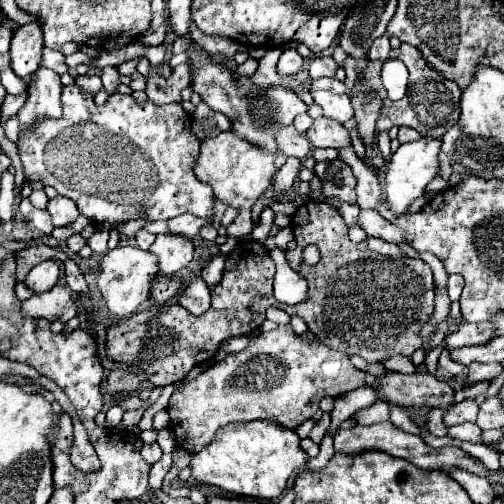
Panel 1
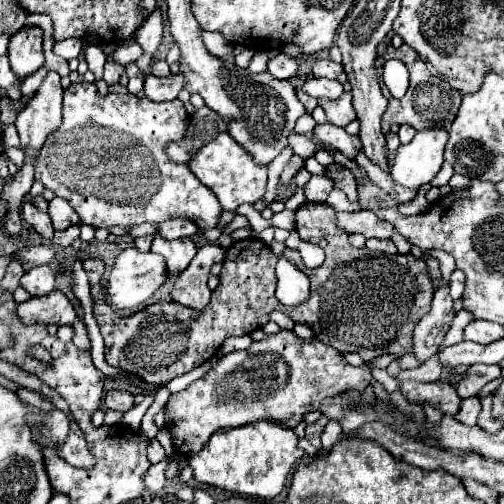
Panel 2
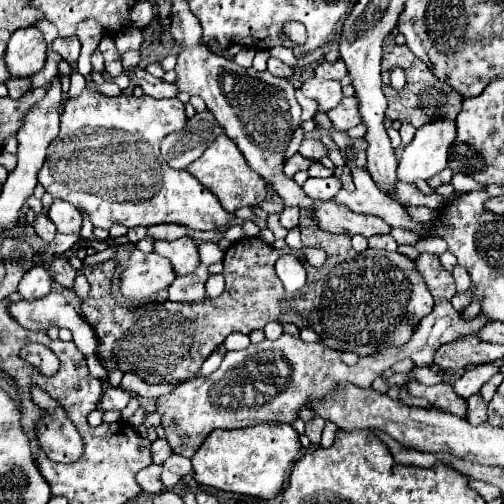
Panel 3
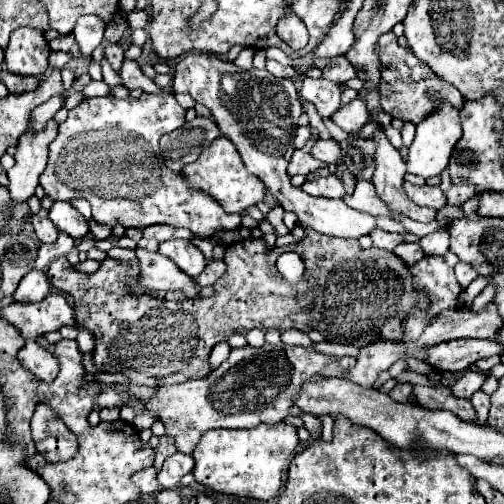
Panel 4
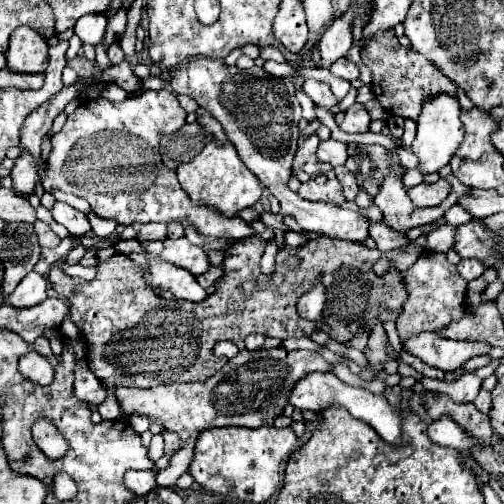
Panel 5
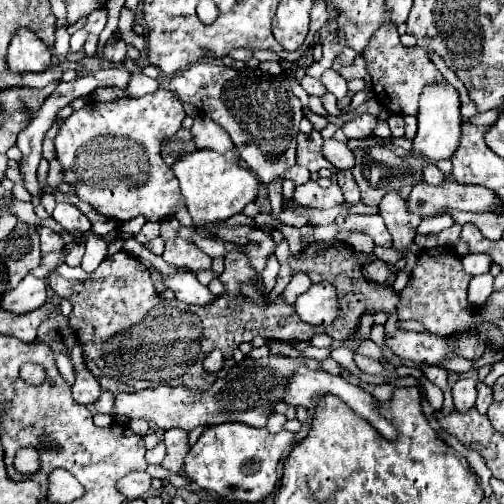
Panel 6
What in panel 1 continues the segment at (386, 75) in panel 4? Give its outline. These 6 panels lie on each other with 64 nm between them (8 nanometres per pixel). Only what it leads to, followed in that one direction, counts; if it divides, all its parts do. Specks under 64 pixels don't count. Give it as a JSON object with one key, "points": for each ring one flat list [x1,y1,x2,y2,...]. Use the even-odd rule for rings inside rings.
{"points":[[400,44,400,48,390,52,390,58,404,60,406,68,410,70,408,90,406,90,402,100,392,102,390,98,386,98,386,90,382,88,382,82,380,82,380,70,382,70,382,62,380,60,368,62,368,66,364,68,364,76,360,80,360,84,370,90,370,94,366,96,366,102,372,96,378,96,382,100,382,106,384,106,380,110,378,120,376,120,374,142,366,146,366,156,364,156,364,162,374,166,374,168,382,168,384,166,384,164,380,164,380,160,384,160,384,156,382,156,382,152,378,148,378,142,376,142,380,132,390,130,392,126,408,126,408,128,418,130,420,136,428,136,428,138,438,138,440,140,444,136,444,132,448,132,448,128,452,128,456,124,458,114,460,114,460,88,456,84,452,84,452,80,440,76,440,72,432,70,430,64,420,56,420,52,416,48,412,48,410,44]]}

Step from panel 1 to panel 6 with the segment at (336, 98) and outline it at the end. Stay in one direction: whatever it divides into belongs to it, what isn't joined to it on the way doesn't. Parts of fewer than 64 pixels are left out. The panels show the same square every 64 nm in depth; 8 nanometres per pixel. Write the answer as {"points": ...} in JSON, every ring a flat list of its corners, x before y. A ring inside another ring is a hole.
{"points":[[356,114,352,120,348,120,342,130,346,134,346,138,366,138,372,134,376,126,376,118,370,114]]}

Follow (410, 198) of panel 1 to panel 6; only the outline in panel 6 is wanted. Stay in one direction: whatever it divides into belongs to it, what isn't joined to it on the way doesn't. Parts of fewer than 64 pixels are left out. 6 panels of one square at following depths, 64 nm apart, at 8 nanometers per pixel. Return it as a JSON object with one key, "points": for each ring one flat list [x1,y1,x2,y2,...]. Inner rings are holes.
{"points":[[450,84,440,86,426,86,420,96,420,110,418,110,418,134,412,142,412,150,418,152,426,162,438,164,440,160,450,160,460,144,460,100,458,92]]}

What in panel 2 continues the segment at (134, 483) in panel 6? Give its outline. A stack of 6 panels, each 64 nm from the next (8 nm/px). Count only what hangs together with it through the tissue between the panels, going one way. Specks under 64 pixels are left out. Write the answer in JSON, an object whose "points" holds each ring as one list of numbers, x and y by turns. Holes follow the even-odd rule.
{"points":[[168,458,150,466,150,470,144,476,144,484,146,484,146,488,150,492,160,494,164,490,164,484,166,484,166,468,168,468]]}

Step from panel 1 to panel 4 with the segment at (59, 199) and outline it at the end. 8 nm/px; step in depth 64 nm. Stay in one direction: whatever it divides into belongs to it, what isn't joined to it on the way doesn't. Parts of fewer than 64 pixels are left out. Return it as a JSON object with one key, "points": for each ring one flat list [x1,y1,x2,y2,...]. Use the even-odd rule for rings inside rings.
{"points":[[54,202,54,206,50,208,50,220,56,224,60,232,66,232,76,240,88,234,86,220,70,202]]}

